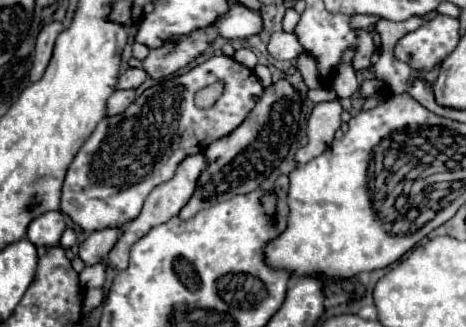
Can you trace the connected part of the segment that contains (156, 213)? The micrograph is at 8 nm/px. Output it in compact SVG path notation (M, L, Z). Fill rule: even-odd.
M193 154L191 158L185 158L185 160L179 164L175 176L173 176L171 180L159 184L159 186L147 196L141 214L139 214L133 222L129 222L129 224L125 226L123 236L117 240L117 244L115 244L113 250L109 252L109 264L111 264L113 268L117 268L117 270L125 270L127 264L129 264L129 250L131 250L131 246L133 246L139 238L143 238L151 228L155 228L155 226L159 226L159 224L163 224L163 222L167 222L169 218L173 218L173 216L179 214L179 210L189 202L191 194L195 192L197 178L199 178L199 174L205 170L205 166L207 166L205 154Z

